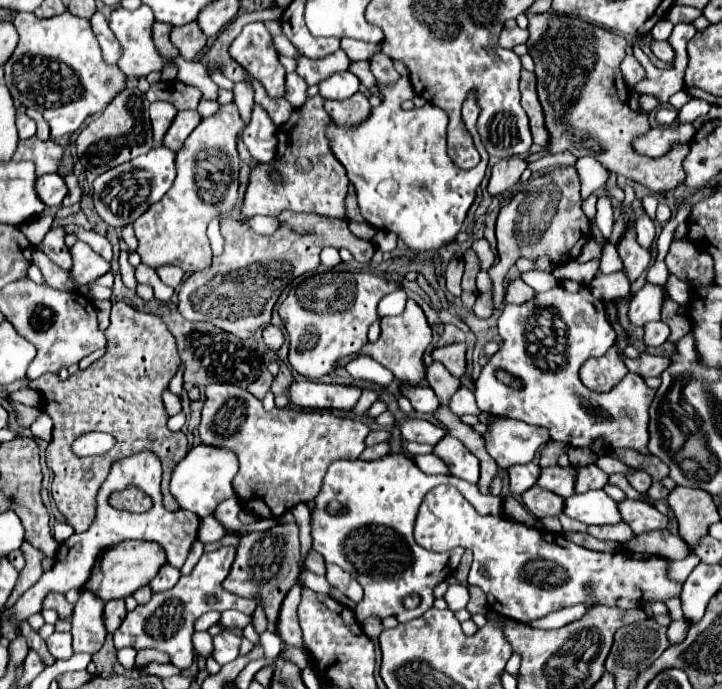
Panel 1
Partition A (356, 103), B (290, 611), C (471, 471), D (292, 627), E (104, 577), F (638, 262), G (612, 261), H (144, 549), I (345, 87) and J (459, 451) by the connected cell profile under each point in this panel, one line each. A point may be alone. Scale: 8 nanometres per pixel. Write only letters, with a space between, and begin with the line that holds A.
A
B D
C J
E H
F
G
I

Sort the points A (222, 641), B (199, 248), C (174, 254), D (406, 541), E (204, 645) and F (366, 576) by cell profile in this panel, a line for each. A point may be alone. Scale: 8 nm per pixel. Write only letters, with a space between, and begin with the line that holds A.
A
B C
D F
E

